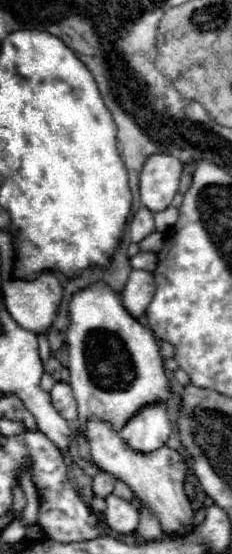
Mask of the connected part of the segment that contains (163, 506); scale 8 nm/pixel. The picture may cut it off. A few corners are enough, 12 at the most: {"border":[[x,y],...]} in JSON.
{"border":[[108,421],[84,431],[92,461],[148,501],[164,533],[192,527],[186,463],[126,445]]}

